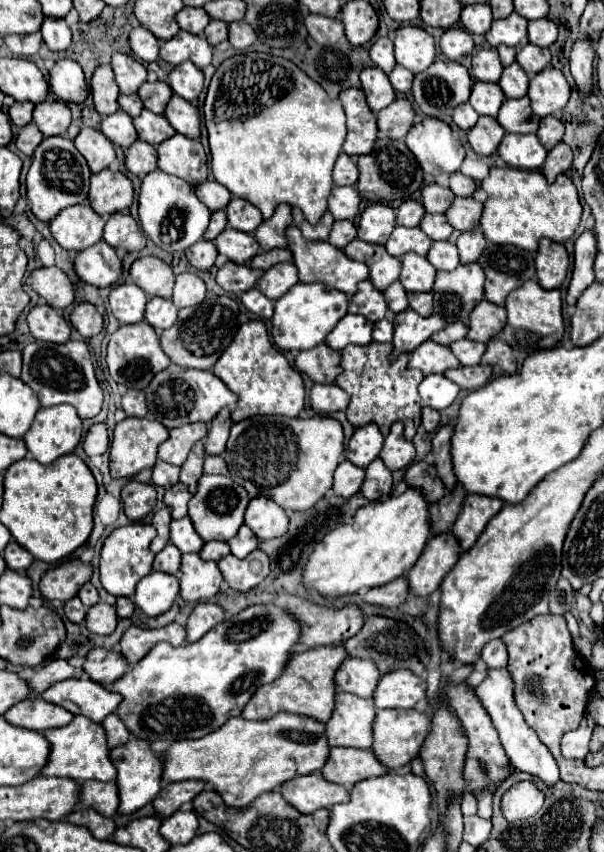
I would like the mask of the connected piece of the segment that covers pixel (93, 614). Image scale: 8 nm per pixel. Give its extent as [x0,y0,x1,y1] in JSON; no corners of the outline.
[85,601,117,635]

